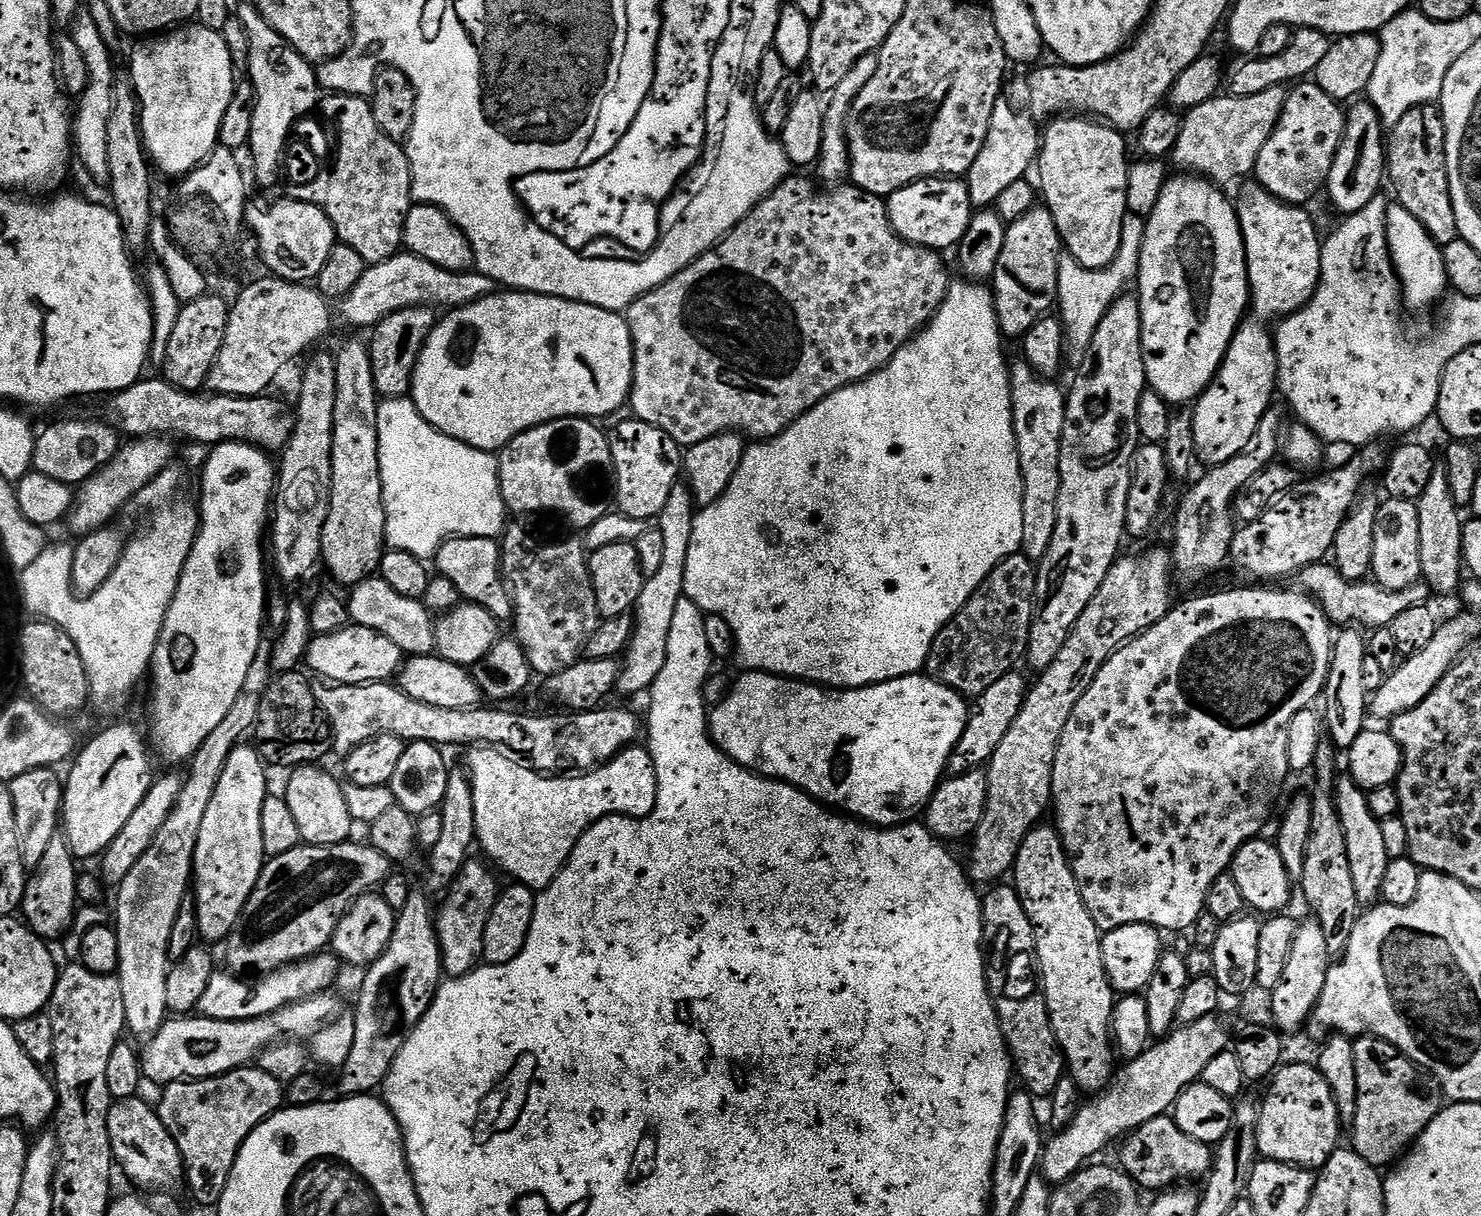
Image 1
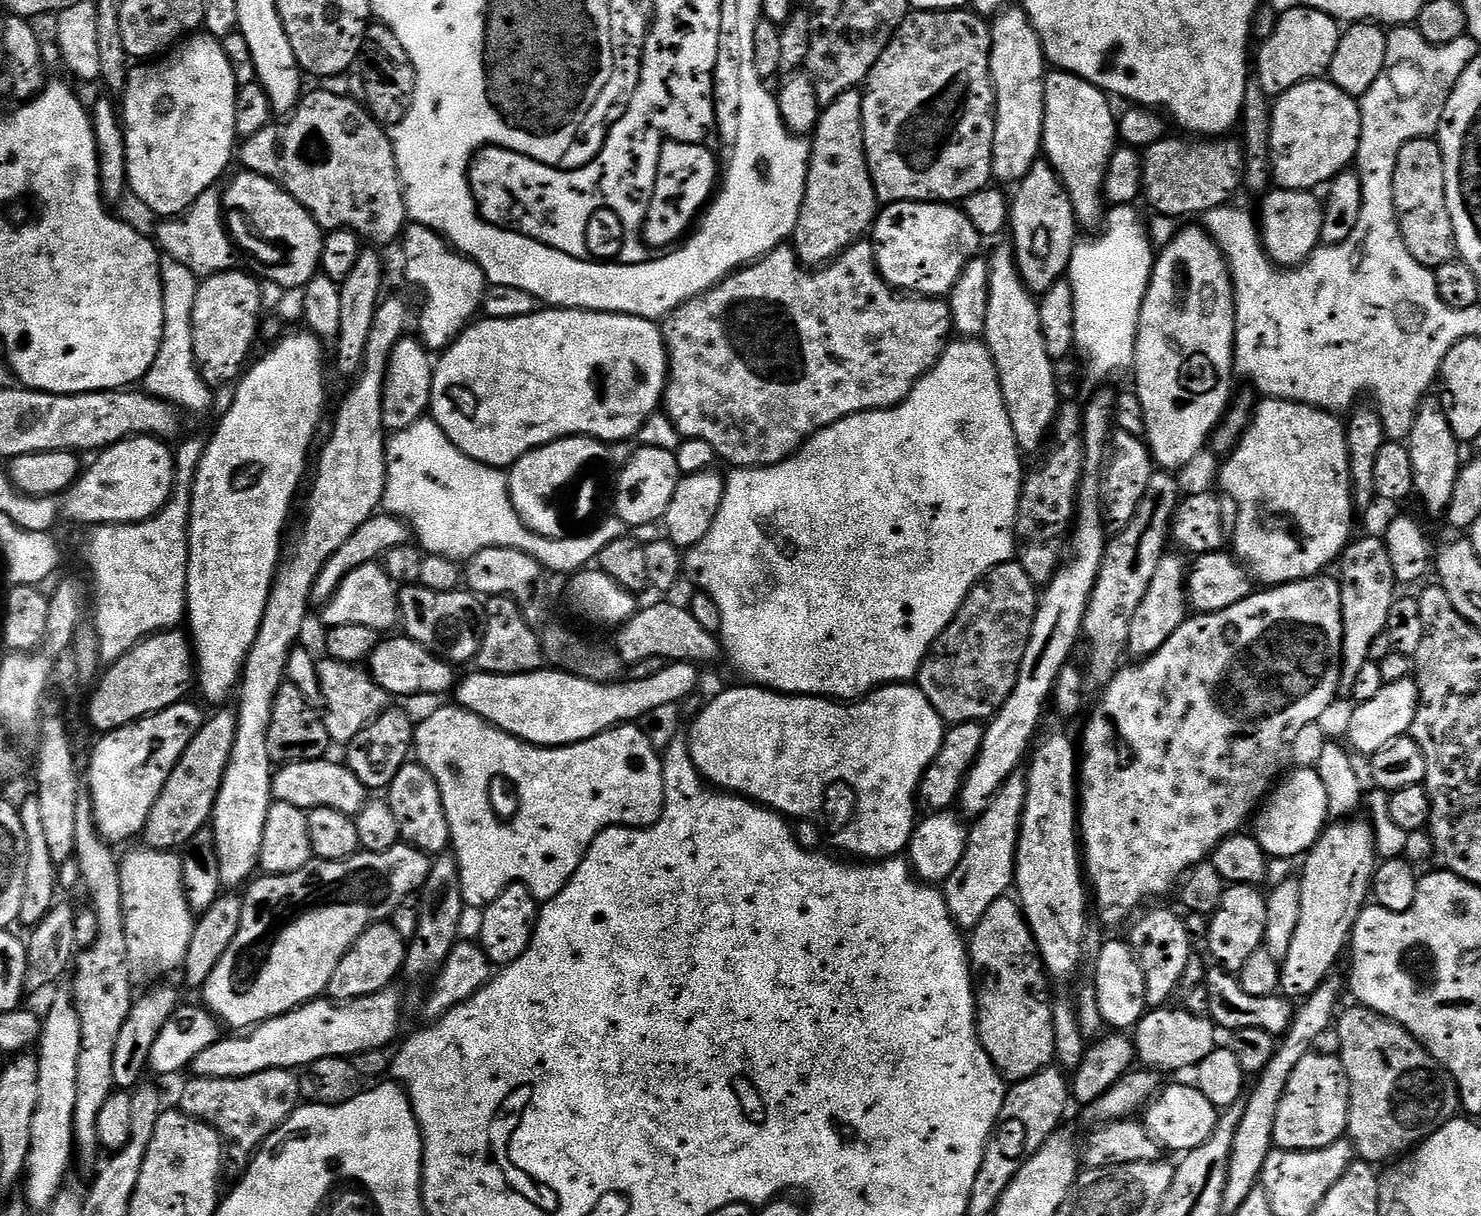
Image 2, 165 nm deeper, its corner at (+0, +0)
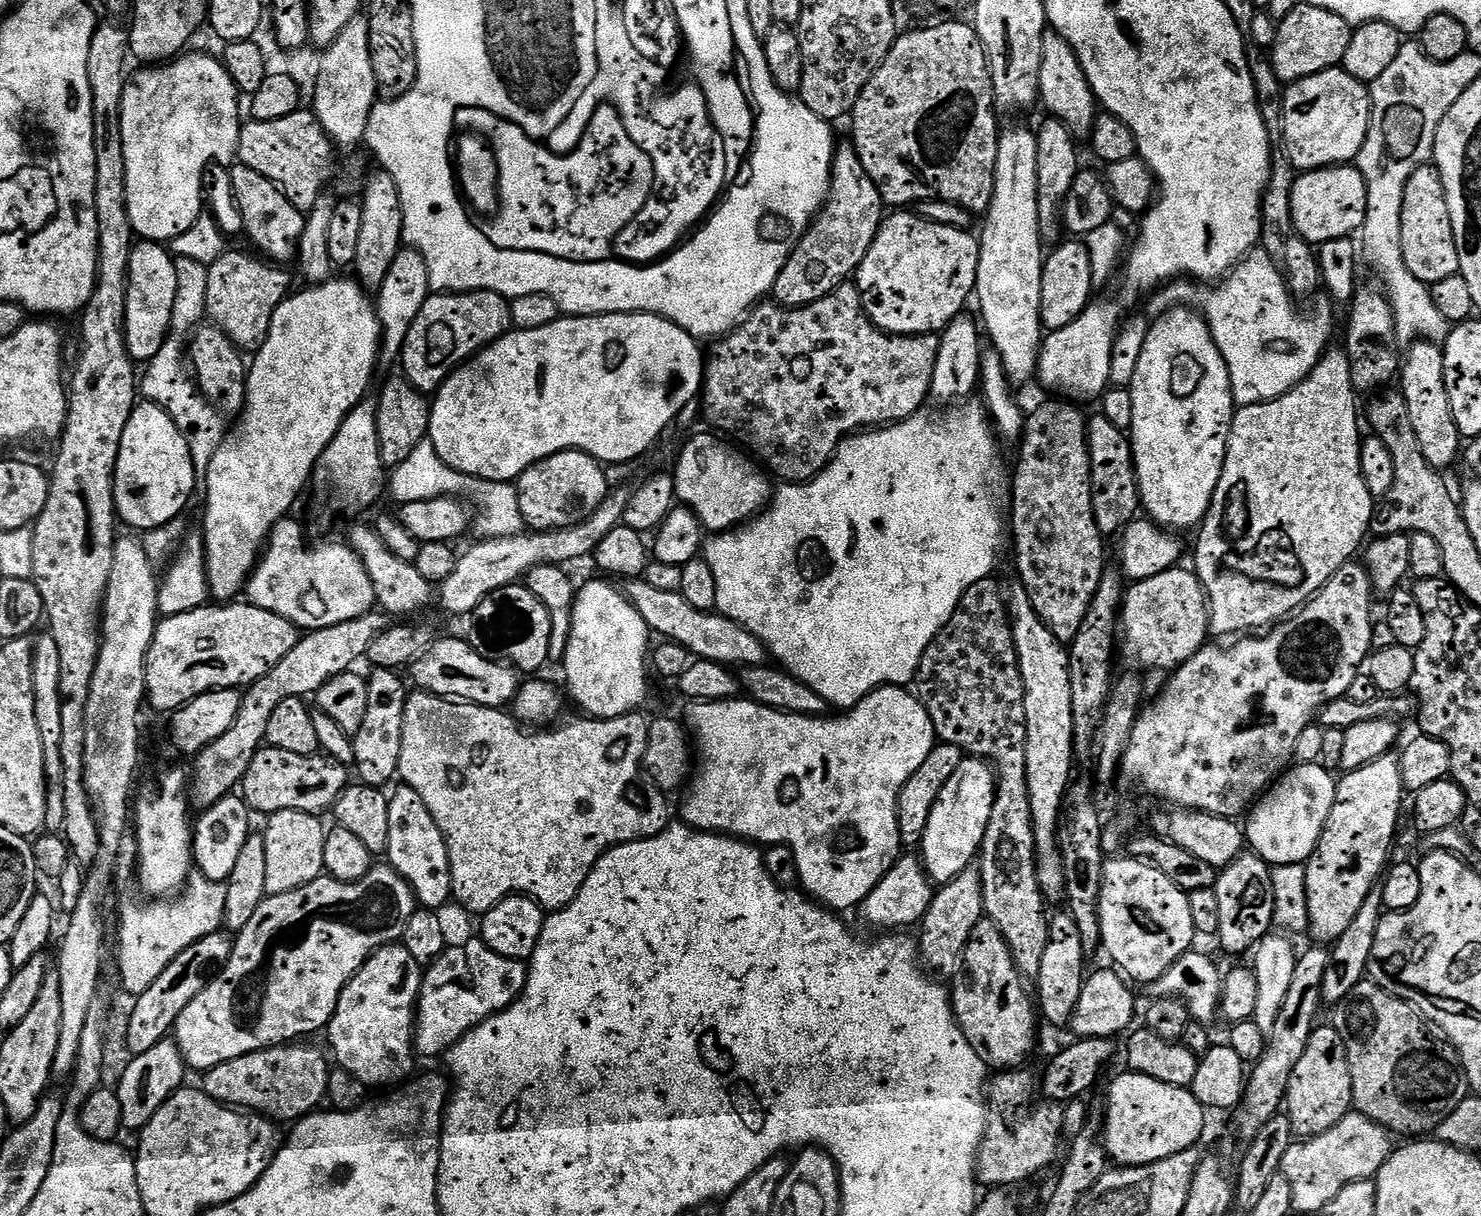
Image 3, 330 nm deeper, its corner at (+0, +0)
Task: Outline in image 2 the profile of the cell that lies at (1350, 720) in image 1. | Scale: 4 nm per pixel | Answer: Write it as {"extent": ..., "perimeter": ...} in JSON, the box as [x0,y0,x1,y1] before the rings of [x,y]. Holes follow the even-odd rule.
{"extent":[1339,536,1398,689],"perimeter":[[[1364,536],[1353,539],[1344,549],[1339,565],[1340,593],[1342,594],[1342,662],[1340,682],[1345,689],[1352,689],[1362,666],[1370,661],[1370,646],[1374,638],[1385,635],[1388,630],[1390,606],[1398,598],[1398,581],[1394,572],[1394,562],[1390,560],[1390,550],[1379,536]]]}

